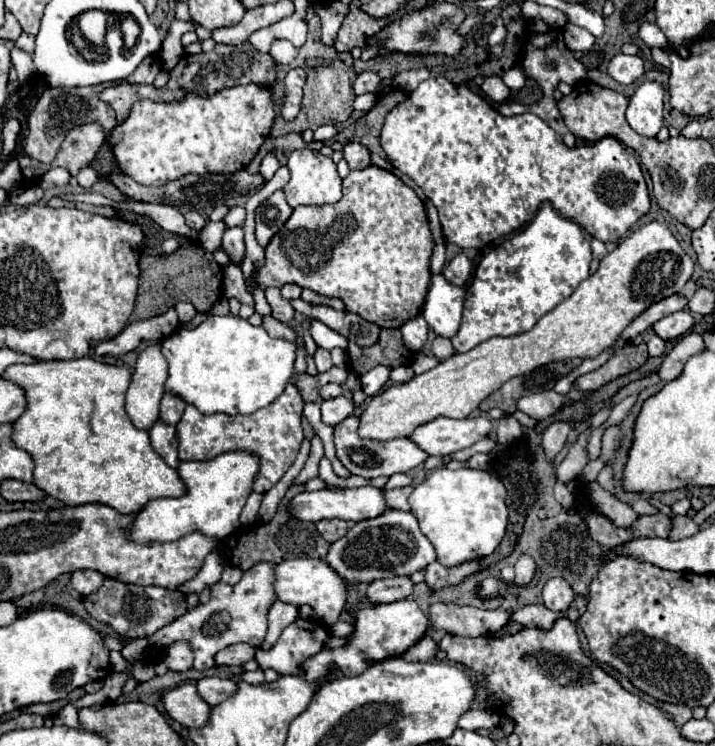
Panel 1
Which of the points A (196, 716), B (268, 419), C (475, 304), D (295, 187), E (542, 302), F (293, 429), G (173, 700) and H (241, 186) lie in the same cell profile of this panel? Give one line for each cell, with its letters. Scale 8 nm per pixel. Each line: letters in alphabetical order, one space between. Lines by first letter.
A G
B F
C E
D
H

